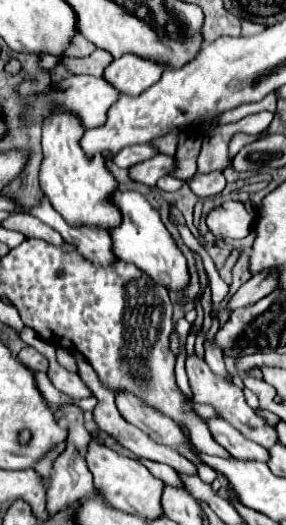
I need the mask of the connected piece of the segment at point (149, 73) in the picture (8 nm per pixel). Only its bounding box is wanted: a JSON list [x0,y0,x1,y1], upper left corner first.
[105,55,167,95]

